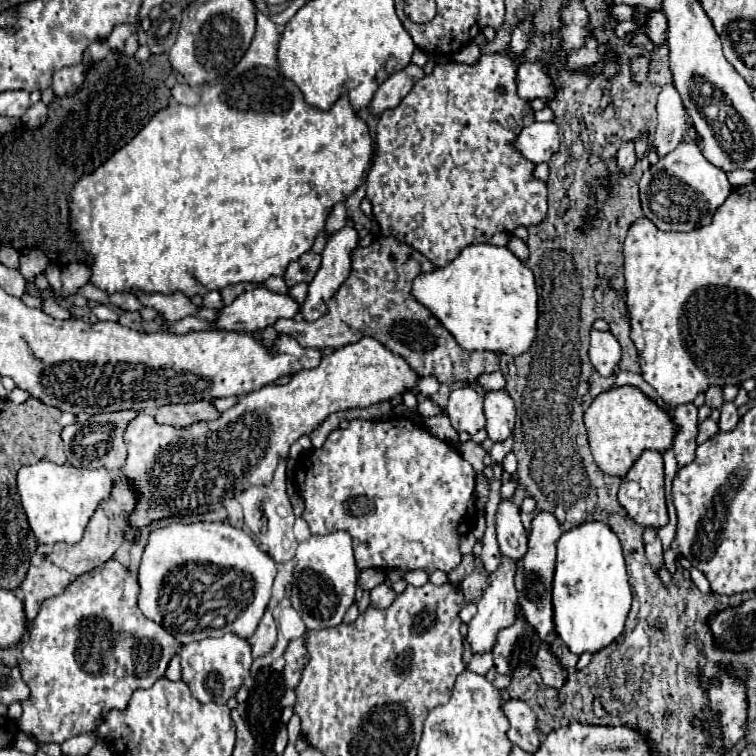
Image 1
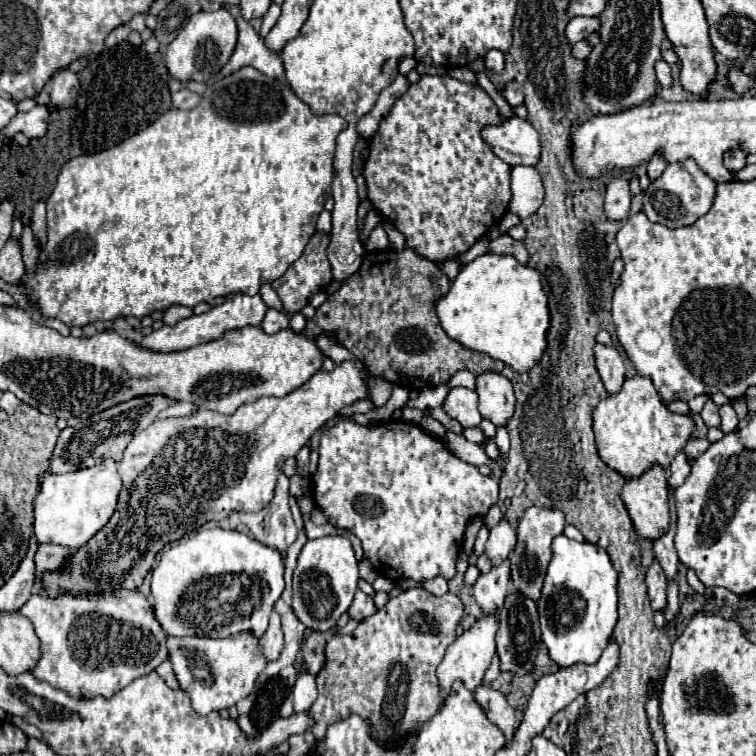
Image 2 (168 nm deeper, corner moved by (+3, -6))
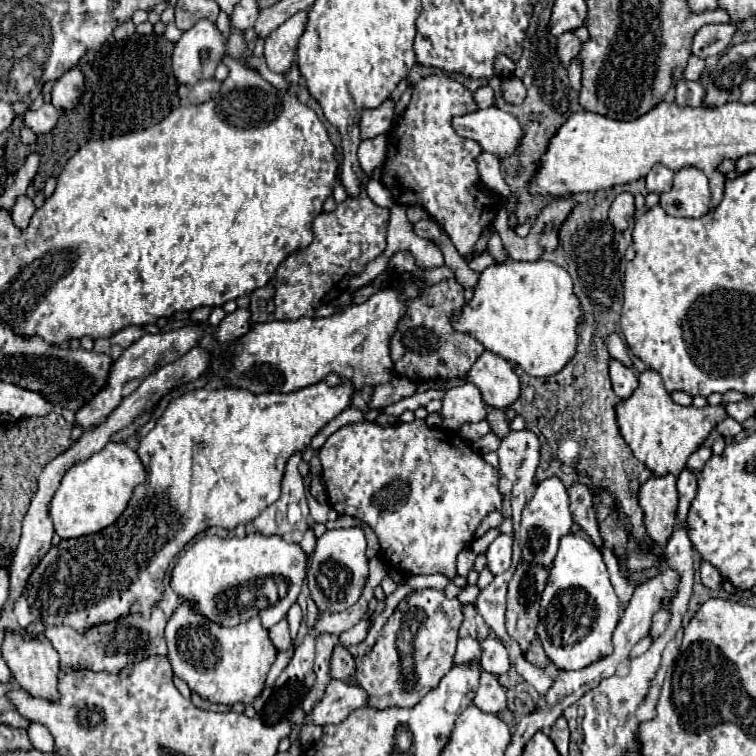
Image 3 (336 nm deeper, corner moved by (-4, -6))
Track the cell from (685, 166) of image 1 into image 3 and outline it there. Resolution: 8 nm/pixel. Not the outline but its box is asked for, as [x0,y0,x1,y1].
[660,166,710,218]

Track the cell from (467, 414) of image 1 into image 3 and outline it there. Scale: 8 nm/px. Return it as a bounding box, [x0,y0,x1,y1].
[442,384,486,430]

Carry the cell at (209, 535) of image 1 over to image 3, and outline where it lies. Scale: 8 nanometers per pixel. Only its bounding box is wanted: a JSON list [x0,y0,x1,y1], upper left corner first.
[170,532,308,628]

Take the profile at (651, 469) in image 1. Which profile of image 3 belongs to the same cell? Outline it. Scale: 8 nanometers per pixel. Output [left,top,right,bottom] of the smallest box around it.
[638,474,678,546]

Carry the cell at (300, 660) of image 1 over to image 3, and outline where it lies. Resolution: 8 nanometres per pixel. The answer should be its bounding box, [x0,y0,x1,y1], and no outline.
[330,644,354,680]

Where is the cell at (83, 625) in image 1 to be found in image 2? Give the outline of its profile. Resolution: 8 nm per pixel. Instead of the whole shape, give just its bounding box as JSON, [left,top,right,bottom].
[19,592,167,698]

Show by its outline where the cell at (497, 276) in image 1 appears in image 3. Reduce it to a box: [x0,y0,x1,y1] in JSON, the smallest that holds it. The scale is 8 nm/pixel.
[452,260,580,376]

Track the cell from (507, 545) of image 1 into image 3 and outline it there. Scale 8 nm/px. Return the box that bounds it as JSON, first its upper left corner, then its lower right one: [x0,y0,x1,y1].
[486,534,514,574]

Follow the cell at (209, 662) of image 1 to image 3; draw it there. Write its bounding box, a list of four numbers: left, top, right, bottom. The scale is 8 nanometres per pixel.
[166,602,278,704]

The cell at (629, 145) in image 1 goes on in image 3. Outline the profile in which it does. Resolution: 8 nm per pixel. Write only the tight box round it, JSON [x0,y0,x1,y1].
[608,192,636,232]

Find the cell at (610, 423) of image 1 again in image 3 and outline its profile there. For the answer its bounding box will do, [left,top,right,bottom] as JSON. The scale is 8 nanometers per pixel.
[616,370,726,476]

